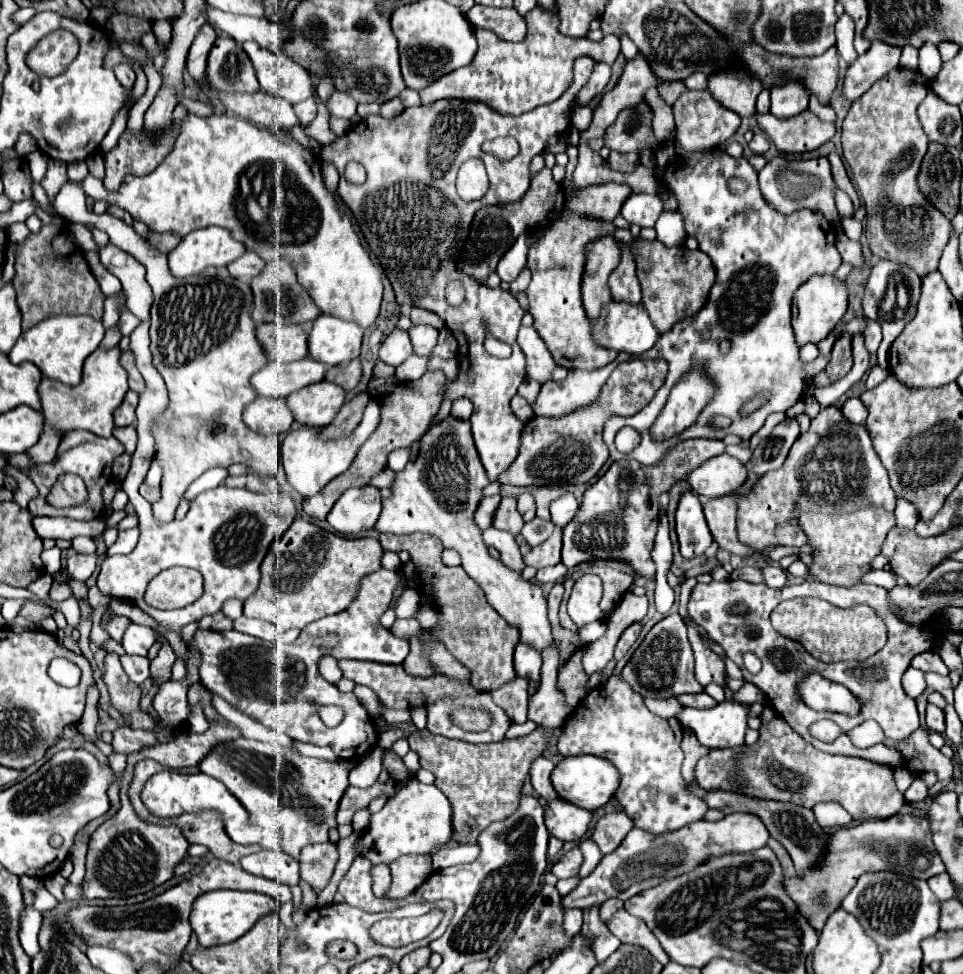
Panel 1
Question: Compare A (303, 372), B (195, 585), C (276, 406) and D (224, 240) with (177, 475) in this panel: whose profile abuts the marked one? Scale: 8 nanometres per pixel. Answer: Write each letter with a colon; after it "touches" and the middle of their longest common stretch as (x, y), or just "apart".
A: touches (252, 375)
B: apart
C: touches (251, 428)
D: touches (179, 277)

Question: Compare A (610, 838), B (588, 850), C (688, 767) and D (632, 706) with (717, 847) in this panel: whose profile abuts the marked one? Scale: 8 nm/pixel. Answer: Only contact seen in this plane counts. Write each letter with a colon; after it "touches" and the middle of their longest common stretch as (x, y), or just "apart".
A: touches (619, 844)
B: touches (595, 867)
C: apart
D: touches (666, 831)

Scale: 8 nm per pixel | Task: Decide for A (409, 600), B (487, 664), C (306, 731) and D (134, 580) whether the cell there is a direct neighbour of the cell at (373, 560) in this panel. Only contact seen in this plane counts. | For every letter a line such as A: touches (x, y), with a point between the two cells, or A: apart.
A: apart
B: touches (381, 545)
C: touches (348, 605)
D: touches (271, 546)

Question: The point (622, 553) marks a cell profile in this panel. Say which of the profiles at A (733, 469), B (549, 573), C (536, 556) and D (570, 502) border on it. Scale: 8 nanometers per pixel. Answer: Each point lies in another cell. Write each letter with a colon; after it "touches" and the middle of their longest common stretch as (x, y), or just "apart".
A: touches (704, 462)
B: touches (565, 565)
C: touches (562, 544)
D: touches (572, 517)

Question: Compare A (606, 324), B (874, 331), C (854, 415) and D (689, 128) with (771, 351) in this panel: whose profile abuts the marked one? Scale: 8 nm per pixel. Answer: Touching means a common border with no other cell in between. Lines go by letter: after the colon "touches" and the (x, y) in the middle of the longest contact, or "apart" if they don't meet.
A: touches (654, 345)
B: apart
C: apart
D: touches (695, 150)

